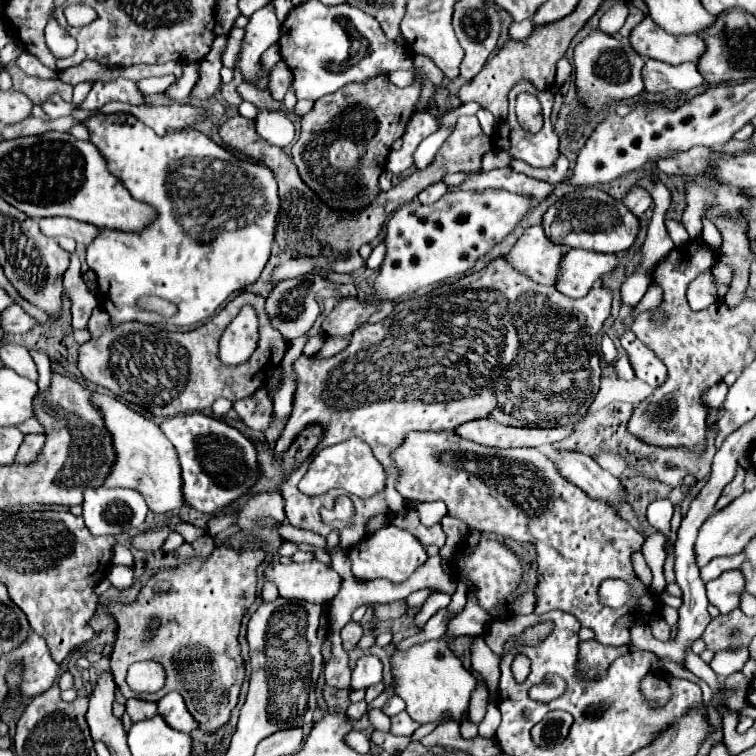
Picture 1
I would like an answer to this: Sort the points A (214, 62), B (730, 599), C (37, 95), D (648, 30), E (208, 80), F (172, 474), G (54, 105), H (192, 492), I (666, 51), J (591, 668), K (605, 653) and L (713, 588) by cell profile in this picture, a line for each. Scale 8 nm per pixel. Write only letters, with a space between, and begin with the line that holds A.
A E
B L
C
D I
F
G
H
J K

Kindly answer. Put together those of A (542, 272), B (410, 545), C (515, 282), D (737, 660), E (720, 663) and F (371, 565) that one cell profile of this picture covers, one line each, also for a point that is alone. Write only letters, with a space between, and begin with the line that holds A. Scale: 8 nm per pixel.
A
B F
C
D E

